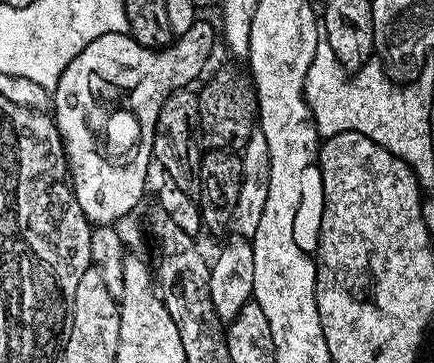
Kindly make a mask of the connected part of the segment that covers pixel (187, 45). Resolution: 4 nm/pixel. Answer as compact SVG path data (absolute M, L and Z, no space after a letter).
M198 19L174 41L177 42L164 49L149 49L128 33L99 35L99 39L73 57L53 90L51 107L65 149L70 184L80 210L90 224L116 224L117 219L129 214L140 203L147 185L149 165L153 163L154 131L162 103L175 90L194 84L192 81L204 71L213 48L219 45L219 33L214 22L212 25L205 19Z

